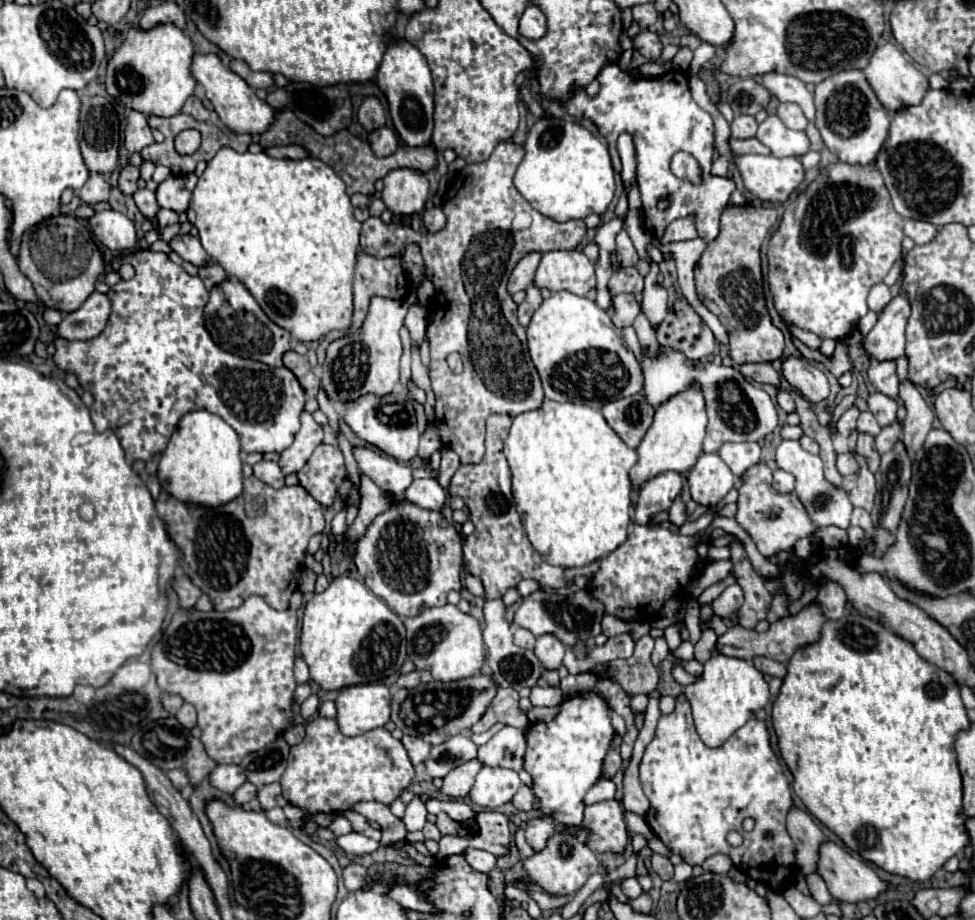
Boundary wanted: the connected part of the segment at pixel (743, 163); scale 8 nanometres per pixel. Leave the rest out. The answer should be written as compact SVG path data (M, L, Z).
M741 155L735 159L741 177L743 177L743 185L745 189L761 199L761 201L771 201L771 203L785 203L789 199L789 195L799 187L799 183L805 177L805 169L801 165L801 161L797 157L773 157L773 155Z

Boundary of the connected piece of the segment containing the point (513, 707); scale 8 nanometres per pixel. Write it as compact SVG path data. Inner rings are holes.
M497 687L495 699L491 701L491 705L485 711L485 715L481 717L481 721L475 727L471 727L471 733L487 731L497 721L501 721L505 725L521 727L521 731L525 731L529 727L529 719L525 715L525 711L521 711L521 707L519 707L519 693L513 691L511 687L507 687L507 689Z

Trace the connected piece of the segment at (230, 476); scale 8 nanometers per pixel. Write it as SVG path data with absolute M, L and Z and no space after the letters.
M189 411L179 421L177 431L171 435L169 445L161 455L157 479L163 491L169 491L169 495L183 503L219 507L241 495L243 463L239 455L239 437L231 425L209 411Z

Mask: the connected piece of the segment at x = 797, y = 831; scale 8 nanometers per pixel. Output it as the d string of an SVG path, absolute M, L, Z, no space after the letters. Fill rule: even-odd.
M791 809L787 815L787 833L797 845L797 869L801 875L817 871L819 847L825 843L825 835L813 817L801 809Z

